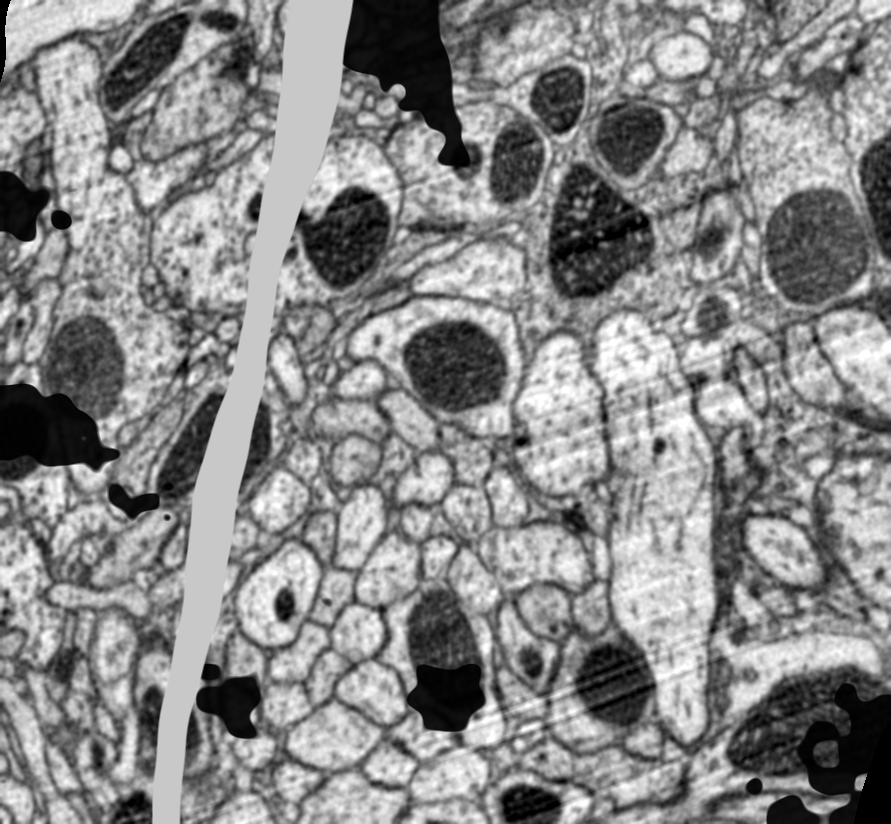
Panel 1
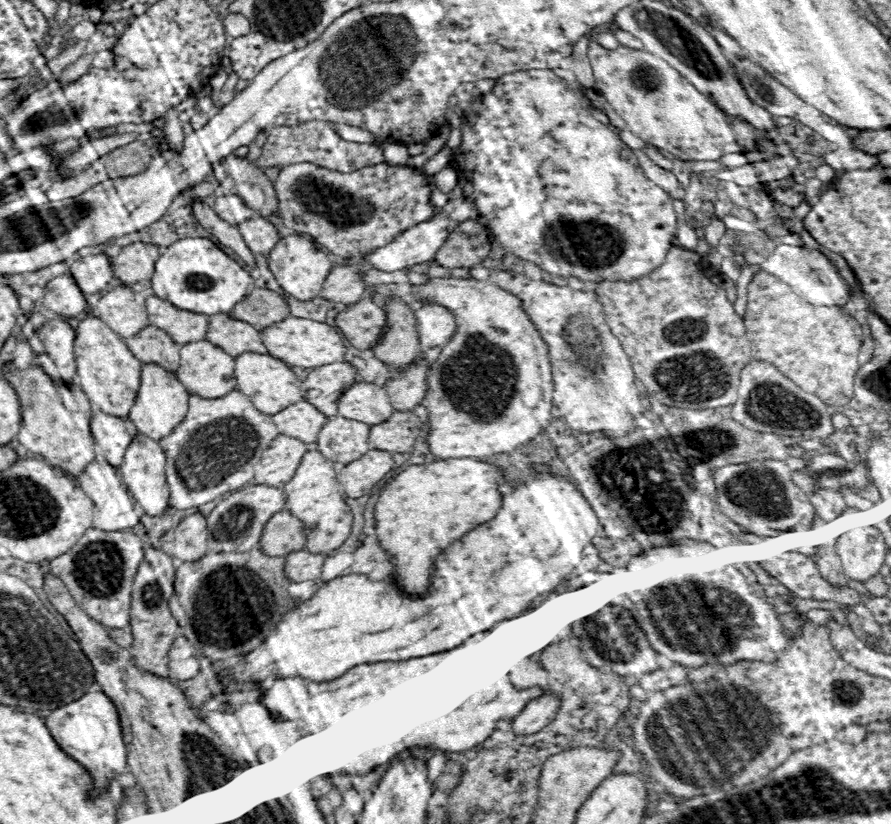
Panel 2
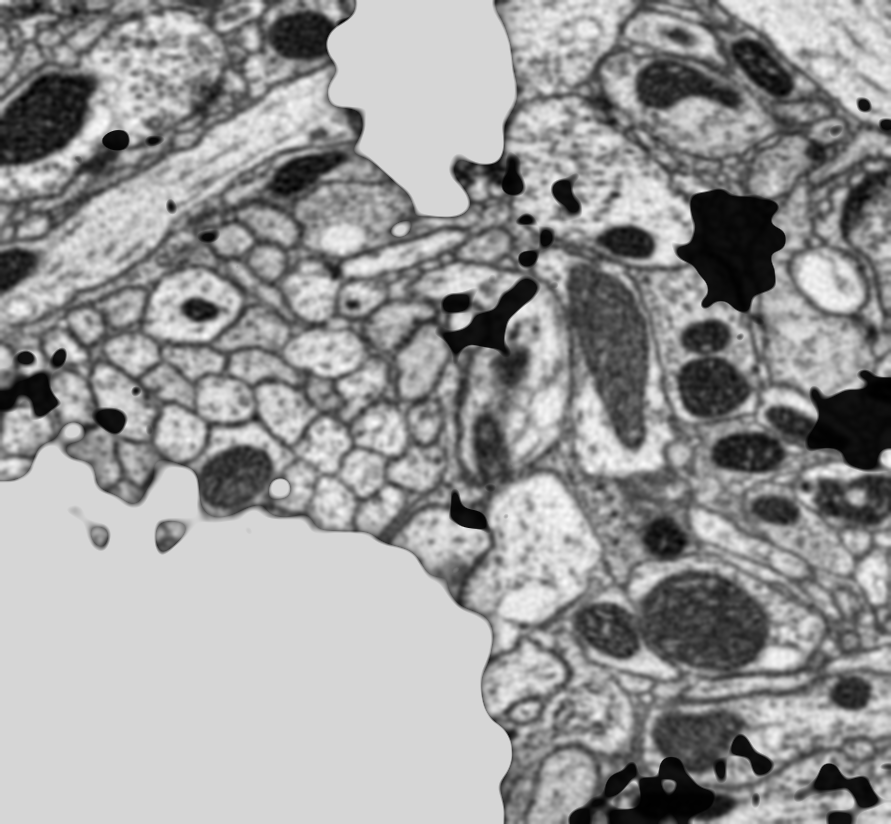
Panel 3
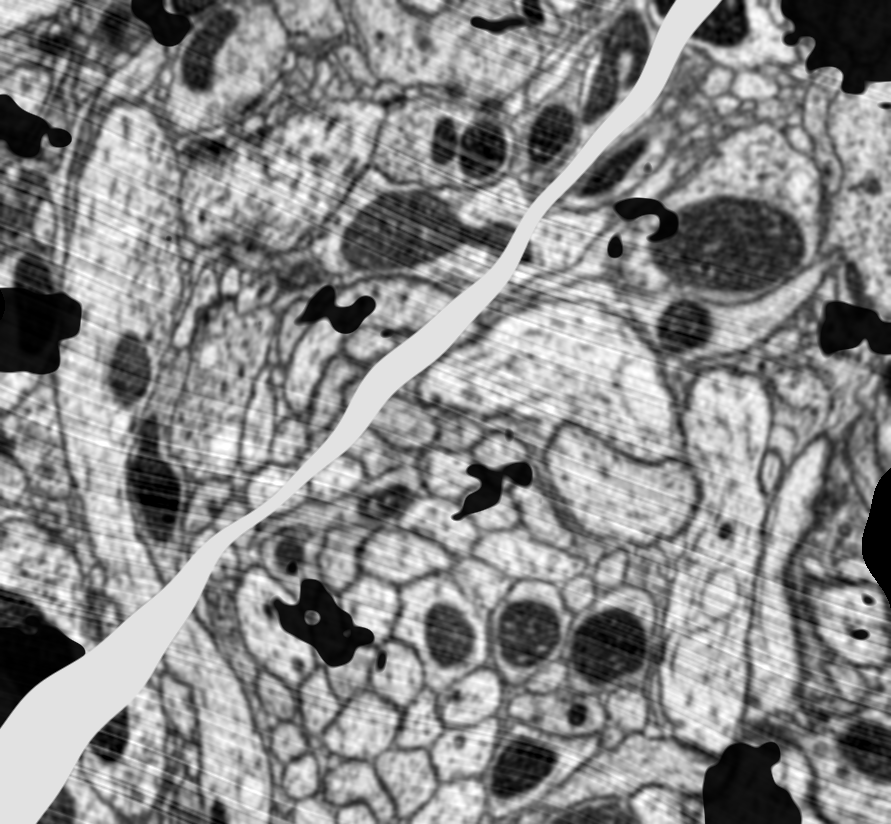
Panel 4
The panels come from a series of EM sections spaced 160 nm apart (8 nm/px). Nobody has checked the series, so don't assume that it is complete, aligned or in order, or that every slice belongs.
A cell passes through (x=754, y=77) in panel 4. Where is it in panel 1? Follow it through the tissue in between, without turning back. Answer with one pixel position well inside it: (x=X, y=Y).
(x=683, y=55)

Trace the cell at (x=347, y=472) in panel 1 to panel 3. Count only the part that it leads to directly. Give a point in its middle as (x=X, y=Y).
(x=391, y=324)

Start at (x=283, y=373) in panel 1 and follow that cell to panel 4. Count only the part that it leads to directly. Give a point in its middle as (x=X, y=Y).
(x=256, y=441)

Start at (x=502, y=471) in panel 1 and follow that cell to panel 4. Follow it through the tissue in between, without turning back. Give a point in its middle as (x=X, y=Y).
(x=541, y=518)

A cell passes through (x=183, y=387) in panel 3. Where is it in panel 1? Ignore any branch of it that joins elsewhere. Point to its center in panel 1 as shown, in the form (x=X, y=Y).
(x=320, y=683)

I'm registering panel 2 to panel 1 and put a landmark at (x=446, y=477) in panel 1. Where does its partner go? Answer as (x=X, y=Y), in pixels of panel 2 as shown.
(x=364, y=409)

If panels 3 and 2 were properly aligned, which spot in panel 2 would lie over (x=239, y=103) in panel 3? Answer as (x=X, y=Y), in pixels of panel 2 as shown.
(x=235, y=85)

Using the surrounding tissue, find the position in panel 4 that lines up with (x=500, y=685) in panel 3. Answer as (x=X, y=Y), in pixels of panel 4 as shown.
(x=734, y=467)

